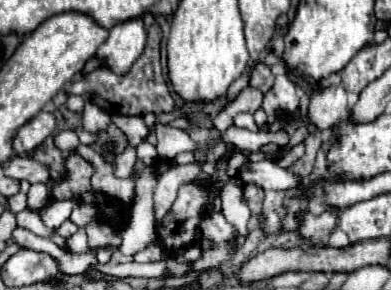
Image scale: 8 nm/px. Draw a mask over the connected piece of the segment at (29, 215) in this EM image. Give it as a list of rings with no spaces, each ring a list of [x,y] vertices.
[[[33,210],[19,212],[17,214],[17,226],[23,226],[23,228],[27,228],[27,230],[31,230],[31,232],[43,236],[43,238],[49,236],[49,228],[43,224],[39,212],[33,212]]]

